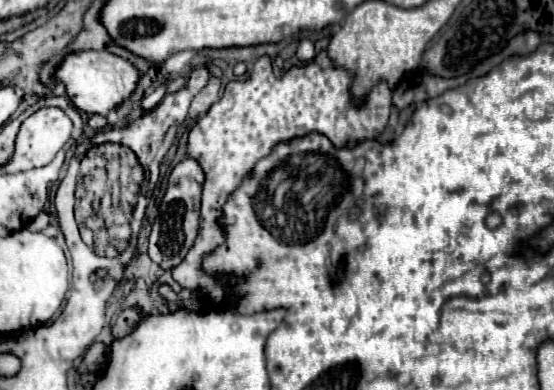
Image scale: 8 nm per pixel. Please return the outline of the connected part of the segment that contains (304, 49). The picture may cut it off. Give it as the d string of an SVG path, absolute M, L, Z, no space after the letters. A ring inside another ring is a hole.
M304 39L300 45L298 45L298 51L296 51L296 57L298 57L298 61L300 63L308 63L308 61L312 61L314 59L314 45L312 45L312 41L308 41L308 39Z

